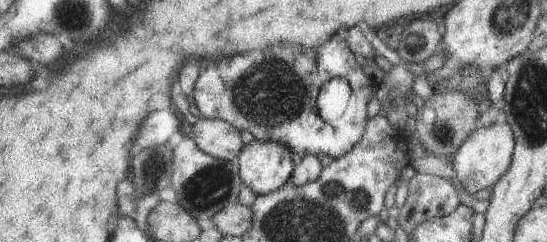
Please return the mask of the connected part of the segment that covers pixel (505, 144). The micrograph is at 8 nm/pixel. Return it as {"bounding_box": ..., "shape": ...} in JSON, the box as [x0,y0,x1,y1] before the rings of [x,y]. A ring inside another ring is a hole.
{"bounding_box":[450,119,515,195],"shape":[[[501,119],[490,126],[486,124],[474,130],[452,155],[450,163],[460,183],[469,194],[474,195],[477,191],[494,185],[506,173],[512,161],[514,148],[515,137],[512,128]]]}

